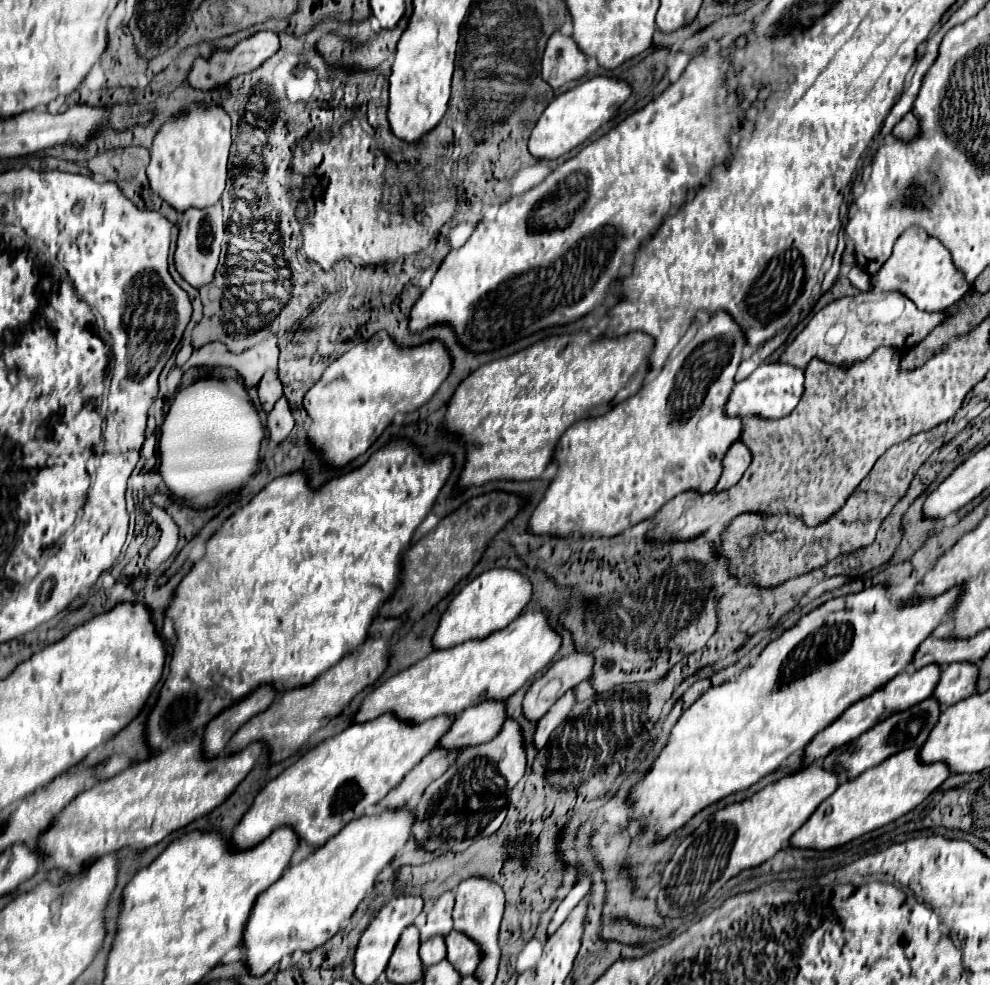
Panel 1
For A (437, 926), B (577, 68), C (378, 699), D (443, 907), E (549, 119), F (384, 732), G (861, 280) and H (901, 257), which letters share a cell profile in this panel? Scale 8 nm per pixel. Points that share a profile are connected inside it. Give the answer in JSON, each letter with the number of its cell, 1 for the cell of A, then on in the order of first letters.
{"A":1,"B":2,"C":3,"D":1,"E":4,"F":5,"G":6,"H":7}

